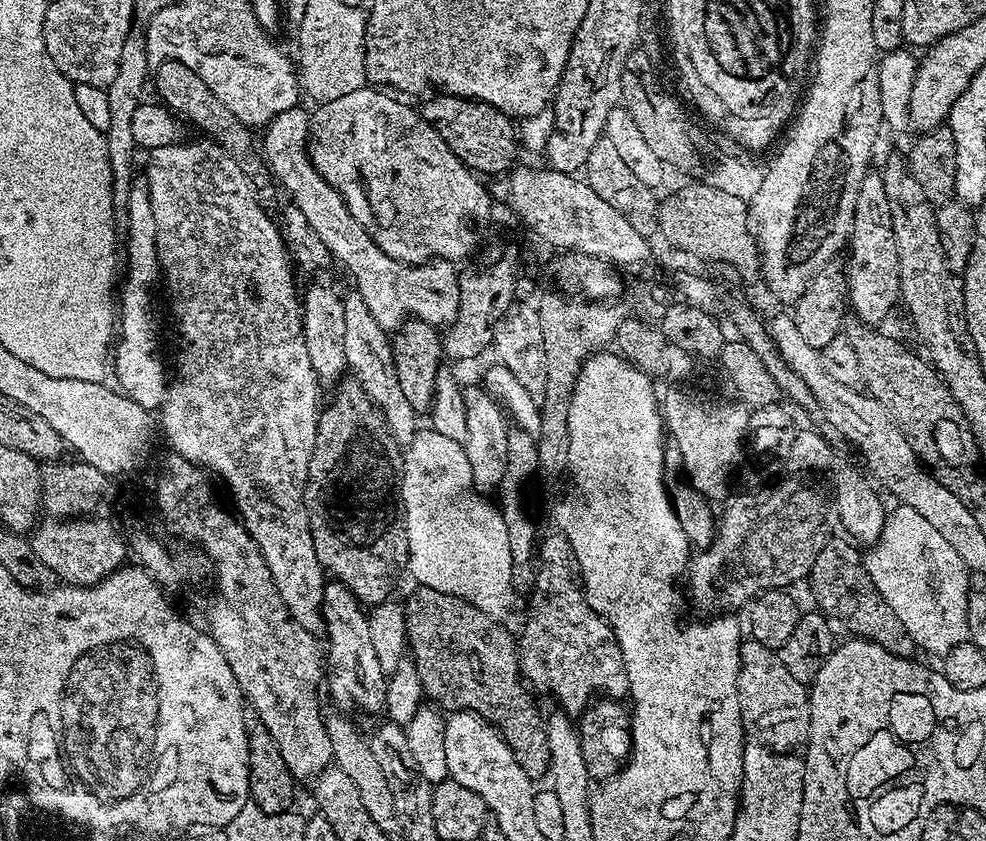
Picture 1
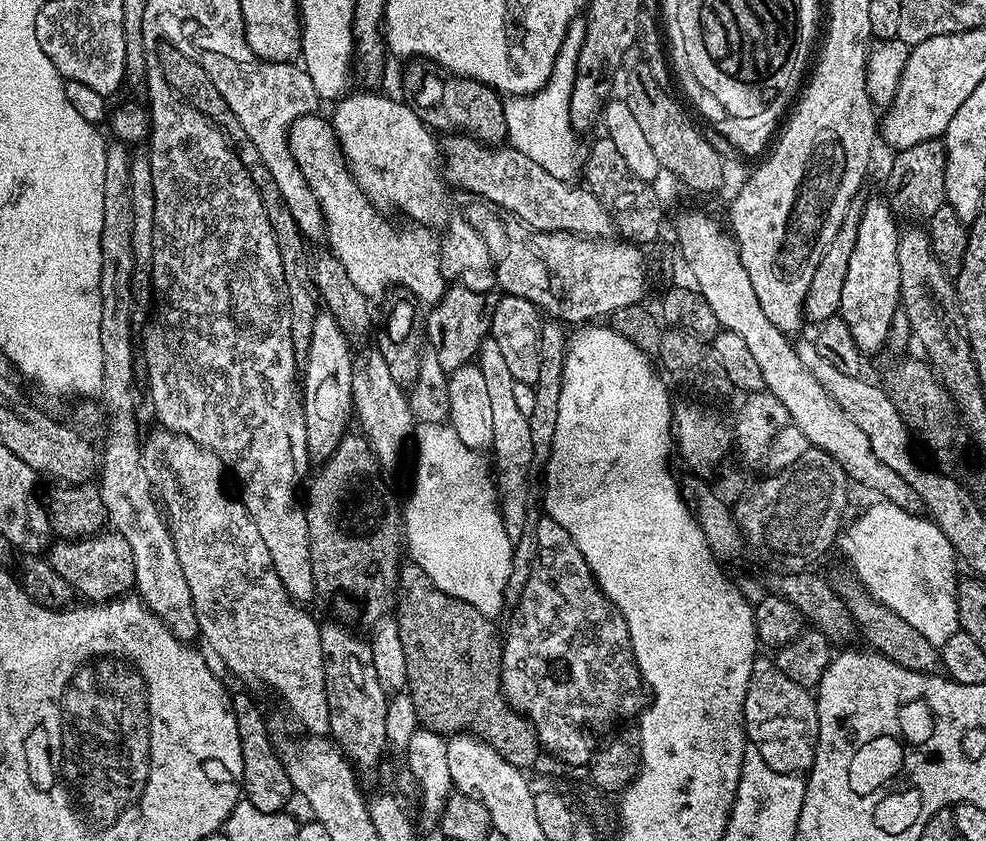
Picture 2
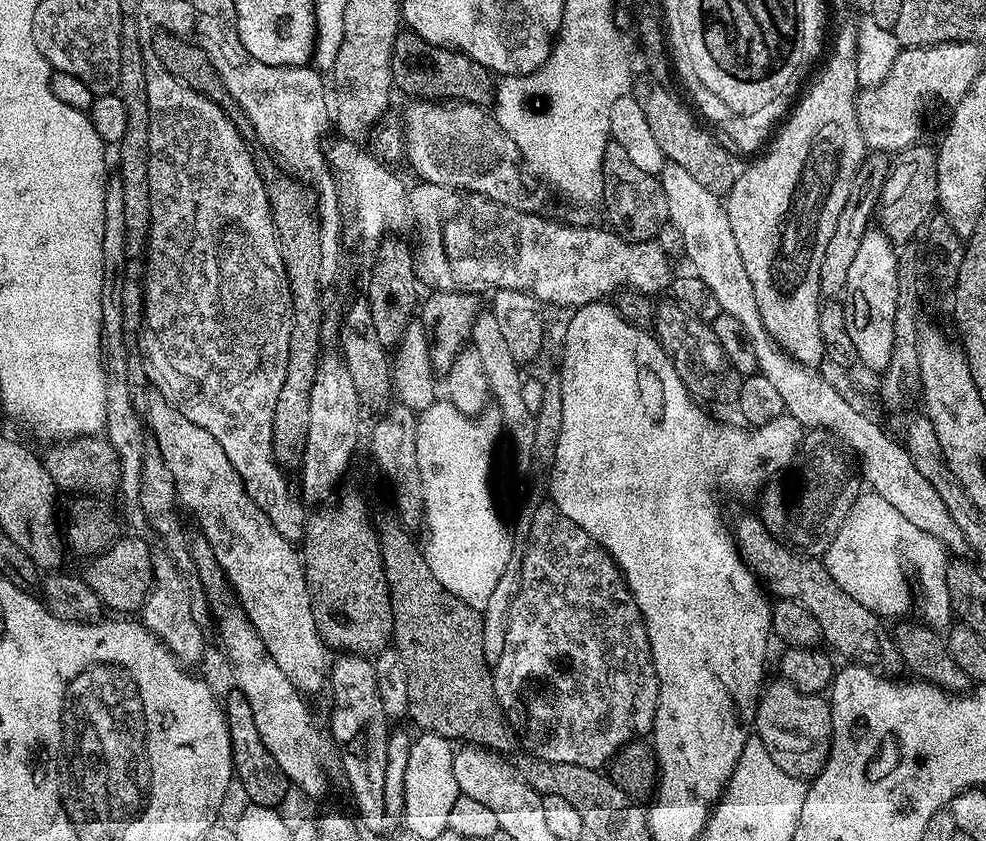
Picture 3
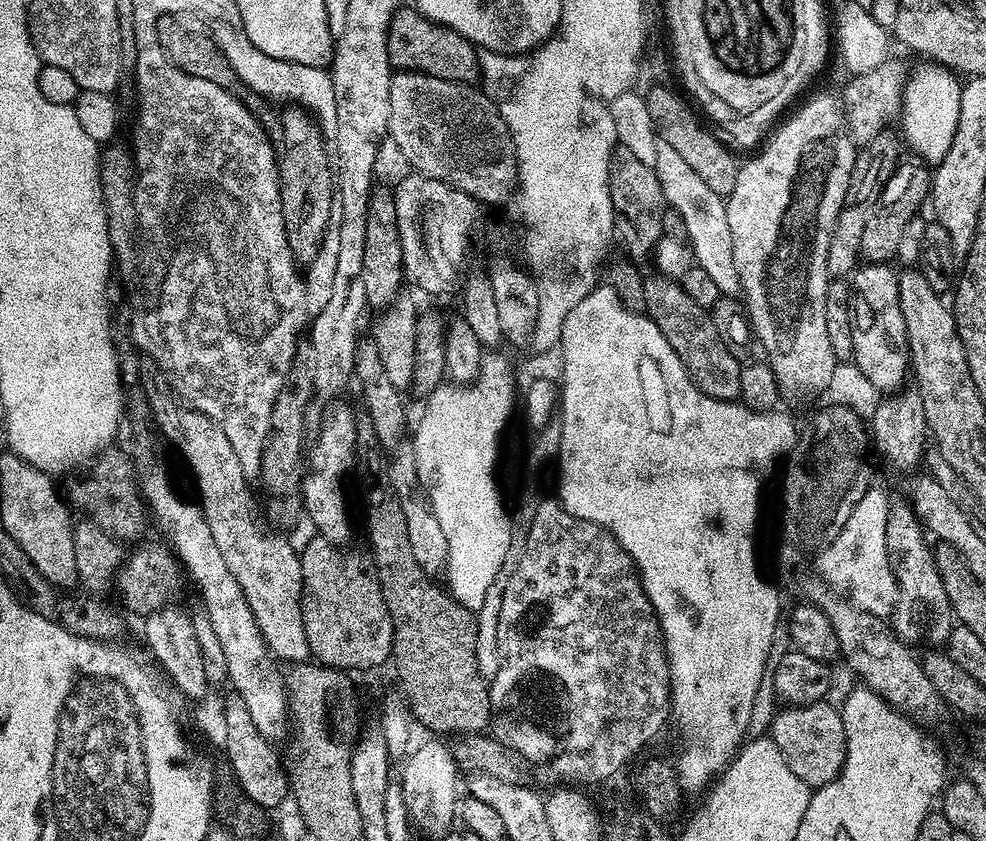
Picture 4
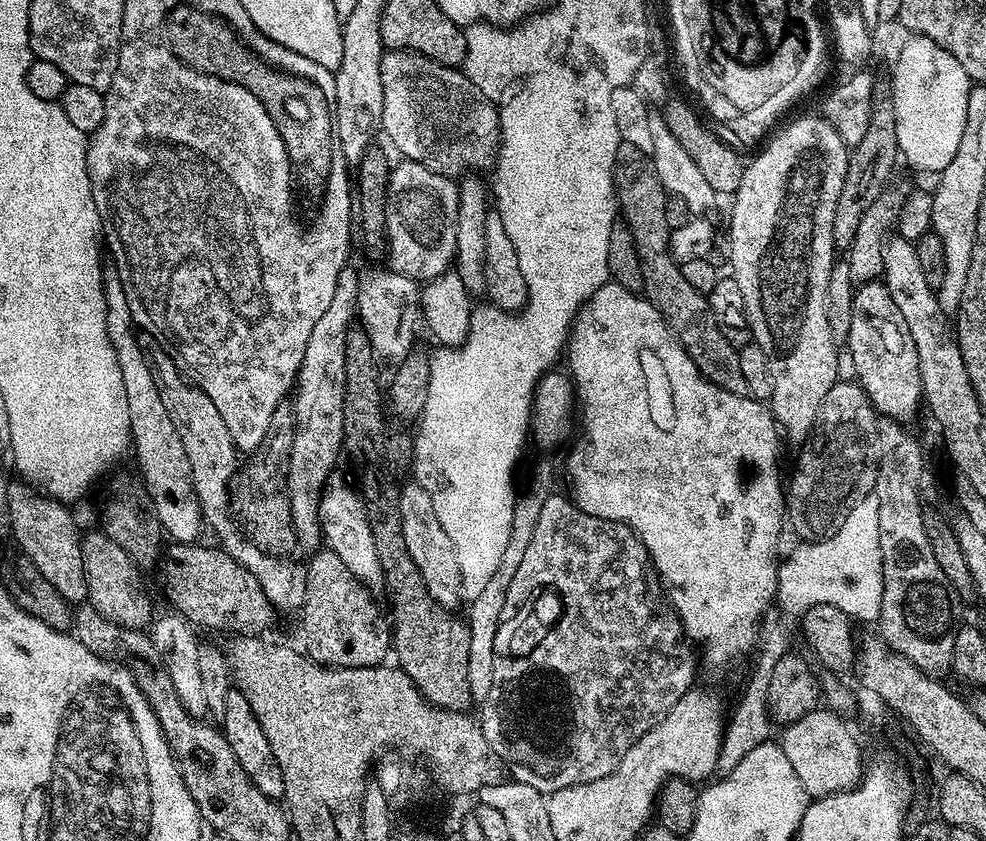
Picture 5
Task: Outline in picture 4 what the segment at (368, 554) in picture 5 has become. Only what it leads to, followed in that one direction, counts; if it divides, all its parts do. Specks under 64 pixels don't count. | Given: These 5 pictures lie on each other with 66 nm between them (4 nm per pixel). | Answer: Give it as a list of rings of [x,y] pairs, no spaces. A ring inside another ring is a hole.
[[[336,402],[331,405],[328,417],[320,428],[320,437],[316,445],[311,445],[306,456],[306,471],[302,481],[302,508],[312,519],[315,531],[333,544],[347,545],[352,536],[352,524],[348,521],[348,492],[344,483],[348,480],[348,471],[356,467],[356,426],[357,414],[346,405]]]

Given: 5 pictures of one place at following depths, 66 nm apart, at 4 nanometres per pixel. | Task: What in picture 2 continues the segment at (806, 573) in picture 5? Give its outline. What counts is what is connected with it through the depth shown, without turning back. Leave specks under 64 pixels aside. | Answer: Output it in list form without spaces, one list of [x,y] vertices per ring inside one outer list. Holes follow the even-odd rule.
[[[881,499],[878,503],[880,504],[870,505],[852,525],[849,523],[843,529],[838,540],[838,548],[844,551],[844,556],[848,559],[847,567],[852,576],[869,595],[882,602],[882,606],[894,610],[898,618],[906,618],[906,622],[910,622],[910,626],[914,626],[914,630],[918,630],[918,634],[922,634],[926,642],[937,646],[944,644],[950,638],[954,638],[956,632],[961,631],[956,597],[957,554],[935,520],[915,511],[899,508],[898,505],[885,499]]]

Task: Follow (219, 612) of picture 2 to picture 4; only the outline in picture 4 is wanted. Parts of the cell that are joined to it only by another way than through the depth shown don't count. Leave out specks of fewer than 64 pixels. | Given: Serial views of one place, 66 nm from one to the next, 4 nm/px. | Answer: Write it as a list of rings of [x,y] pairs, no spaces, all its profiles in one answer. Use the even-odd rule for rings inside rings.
[[[167,394],[167,395],[168,395],[168,396],[160,396],[160,397],[158,397],[158,398],[157,398],[157,400],[155,400],[155,399],[153,399],[153,400],[152,400],[152,401],[151,401],[151,407],[152,407],[152,416],[153,416],[153,417],[154,417],[154,424],[155,424],[155,427],[156,427],[156,428],[157,428],[157,429],[159,429],[159,431],[160,431],[160,432],[161,432],[161,433],[162,433],[162,436],[163,436],[163,432],[162,432],[162,431],[164,431],[164,436],[165,436],[165,438],[166,438],[166,439],[168,439],[168,440],[169,440],[169,442],[170,442],[170,443],[172,443],[172,444],[173,444],[173,446],[174,446],[174,447],[176,447],[176,448],[177,448],[177,450],[178,450],[178,451],[180,451],[180,456],[181,456],[181,458],[182,458],[182,459],[184,459],[184,464],[185,464],[185,466],[186,466],[186,467],[188,467],[188,472],[189,472],[189,474],[190,474],[190,475],[192,475],[192,480],[193,480],[193,482],[194,482],[194,483],[196,483],[196,495],[194,495],[194,496],[195,496],[195,499],[196,499],[196,500],[197,500],[197,501],[198,501],[198,503],[199,503],[199,505],[200,505],[200,508],[201,508],[201,510],[202,510],[202,511],[203,511],[203,512],[204,512],[204,514],[205,514],[205,518],[206,518],[206,524],[207,524],[207,526],[210,526],[210,529],[211,529],[211,533],[212,533],[212,534],[214,534],[214,541],[215,541],[215,545],[217,545],[217,546],[218,546],[218,549],[219,549],[219,553],[221,553],[221,554],[222,554],[222,557],[223,557],[223,561],[225,561],[225,562],[226,562],[226,566],[227,566],[227,567],[228,567],[228,568],[229,568],[229,572],[231,572],[231,574],[234,574],[234,578],[235,578],[235,579],[236,579],[236,581],[237,581],[237,582],[238,582],[238,586],[242,586],[242,594],[243,594],[243,595],[244,595],[244,597],[245,597],[245,598],[246,598],[246,602],[247,602],[247,603],[248,603],[248,605],[249,605],[249,606],[250,606],[250,610],[251,610],[251,611],[252,611],[252,613],[253,613],[253,614],[254,614],[254,618],[255,618],[255,619],[256,619],[256,621],[257,621],[257,622],[258,622],[258,626],[259,626],[259,627],[260,627],[260,632],[261,632],[261,633],[262,633],[262,635],[264,635],[264,640],[265,640],[265,641],[266,641],[266,643],[268,643],[268,651],[269,651],[269,652],[271,652],[271,653],[272,653],[272,655],[273,655],[273,657],[275,657],[275,659],[276,659],[276,660],[277,660],[277,661],[280,661],[280,662],[283,662],[283,660],[288,660],[288,661],[287,661],[287,662],[304,662],[304,661],[307,661],[307,660],[308,660],[308,659],[309,659],[309,656],[310,656],[310,653],[309,653],[309,651],[308,651],[308,643],[307,643],[307,642],[306,642],[306,626],[305,626],[305,625],[304,625],[304,623],[303,623],[303,622],[302,622],[302,606],[301,606],[301,605],[300,605],[300,598],[301,598],[301,596],[303,596],[303,595],[304,595],[304,587],[303,587],[303,586],[302,586],[302,566],[301,566],[301,565],[300,565],[300,554],[299,554],[299,551],[297,551],[297,549],[296,549],[296,548],[295,548],[295,547],[294,547],[294,548],[293,548],[293,549],[292,549],[292,544],[291,544],[291,542],[290,542],[290,541],[288,541],[288,540],[287,540],[287,538],[286,538],[286,537],[284,537],[284,536],[287,536],[287,535],[284,535],[284,534],[281,534],[281,533],[280,533],[280,532],[279,532],[279,531],[276,531],[276,530],[273,530],[273,529],[272,529],[272,528],[271,528],[271,527],[268,527],[268,526],[266,526],[266,524],[265,524],[265,521],[264,521],[264,520],[263,520],[263,519],[262,519],[262,516],[261,516],[261,520],[262,520],[262,521],[260,521],[260,516],[259,516],[259,514],[258,514],[258,513],[256,513],[256,504],[255,504],[255,502],[254,502],[254,501],[252,501],[252,492],[251,492],[251,490],[250,490],[250,489],[248,489],[248,484],[250,484],[250,480],[249,480],[249,477],[247,477],[247,476],[245,476],[245,475],[244,475],[244,471],[243,471],[243,470],[242,470],[242,466],[241,466],[241,464],[240,464],[240,463],[239,463],[239,462],[238,462],[238,458],[237,458],[237,457],[236,457],[236,456],[235,456],[235,454],[234,454],[234,449],[232,449],[232,447],[230,447],[230,442],[229,442],[229,441],[227,441],[227,439],[226,439],[226,434],[222,434],[222,430],[221,430],[221,429],[220,429],[220,427],[218,427],[218,425],[216,425],[216,423],[215,423],[215,422],[213,422],[213,421],[212,421],[212,420],[211,420],[211,419],[210,419],[210,418],[206,418],[206,417],[205,417],[205,416],[203,416],[203,415],[202,415],[202,414],[201,414],[201,413],[200,413],[200,412],[196,412],[196,411],[195,411],[195,410],[194,410],[194,409],[192,409],[192,408],[190,408],[190,407],[187,407],[187,406],[185,406],[185,405],[184,405],[184,404],[183,404],[183,403],[181,403],[181,401],[180,401],[180,400],[179,400],[179,399],[177,399],[177,397],[176,397],[176,396],[175,396],[175,395],[172,395],[172,394]]]

